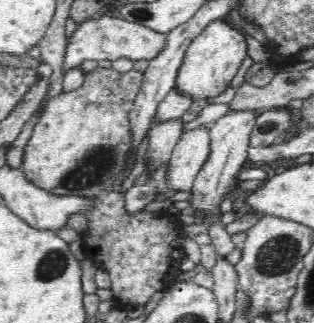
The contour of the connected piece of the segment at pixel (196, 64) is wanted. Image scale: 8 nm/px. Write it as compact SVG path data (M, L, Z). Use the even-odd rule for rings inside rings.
M226 16L209 23L185 49L173 79L172 88L179 97L200 101L200 99L214 99L222 95L231 85L231 80L248 56L244 33L236 31L224 19Z

